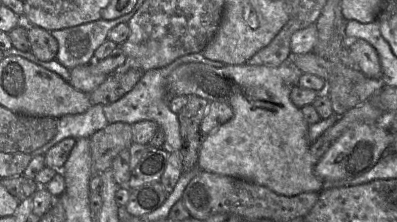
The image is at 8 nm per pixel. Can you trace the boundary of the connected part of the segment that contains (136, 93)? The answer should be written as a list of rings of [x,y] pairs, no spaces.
[[[193,53],[181,56],[166,67],[151,69],[144,72],[137,84],[118,101],[103,106],[105,117],[109,123],[123,122],[133,125],[140,121],[154,121],[161,128],[165,135],[163,150],[167,152],[180,151],[183,140],[180,133],[178,114],[171,111],[169,102],[171,96],[168,92],[168,78],[171,72],[184,63],[202,63],[215,68],[222,68],[225,64],[205,58],[201,53]]]

